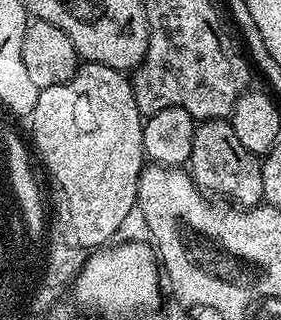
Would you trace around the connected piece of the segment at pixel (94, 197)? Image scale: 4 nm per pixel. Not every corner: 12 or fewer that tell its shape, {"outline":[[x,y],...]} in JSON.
{"outline":[[130,77],[38,91],[32,147],[60,239],[96,250],[147,160]]}

